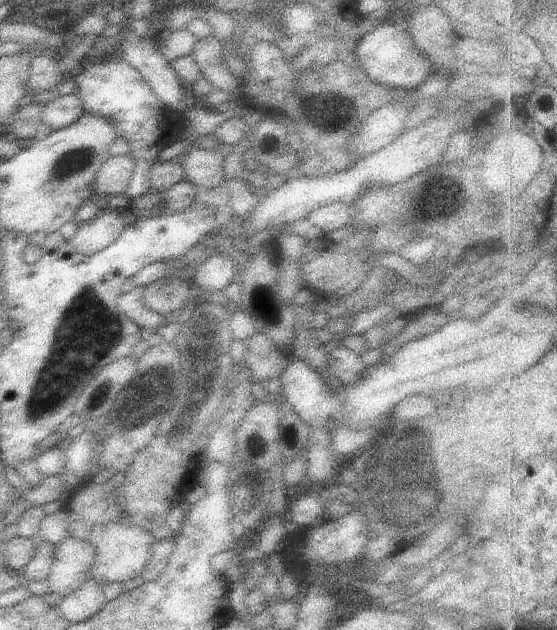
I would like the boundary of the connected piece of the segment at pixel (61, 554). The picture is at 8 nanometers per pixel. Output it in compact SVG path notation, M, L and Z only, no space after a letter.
M66 536L55 546L54 561L46 577L48 592L58 597L74 593L87 579L94 563L94 547L88 541Z

